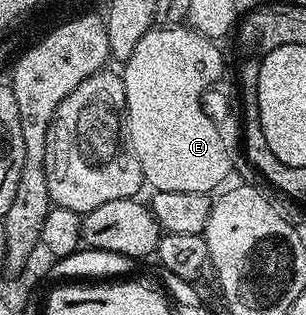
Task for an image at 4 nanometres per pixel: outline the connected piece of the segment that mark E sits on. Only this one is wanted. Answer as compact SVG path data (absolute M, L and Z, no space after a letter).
M158 24L144 36L140 36L140 42L132 52L132 56L125 59L120 77L124 84L124 96L126 97L126 113L124 115L124 130L128 135L129 149L133 150L136 160L142 169L142 177L151 191L157 192L196 192L197 194L209 195L216 188L228 170L232 168L236 155L240 150L240 130L236 123L240 118L240 98L236 93L236 82L232 77L232 70L226 67L226 58L218 51L217 41L205 38L191 30L186 24Z

